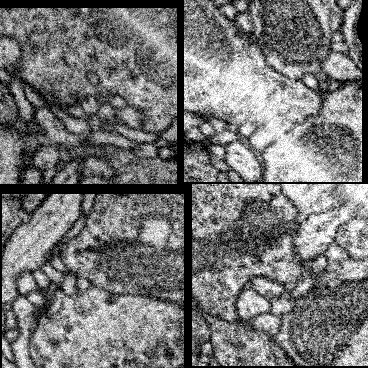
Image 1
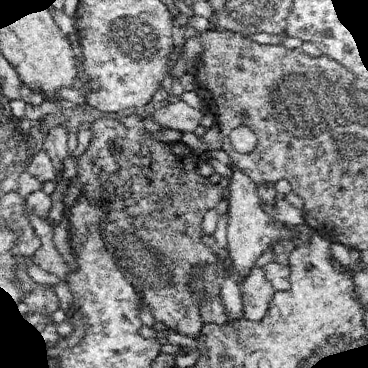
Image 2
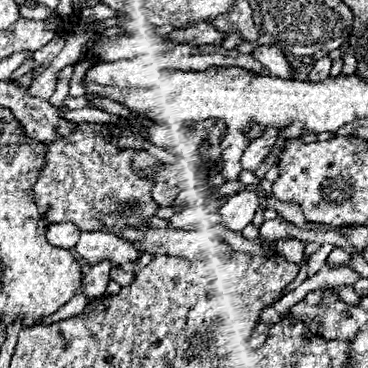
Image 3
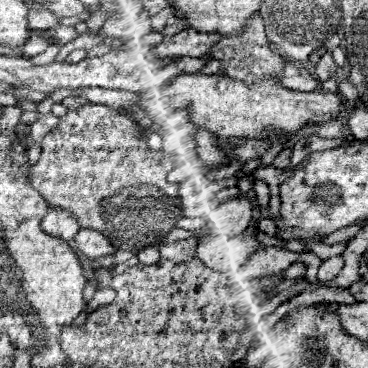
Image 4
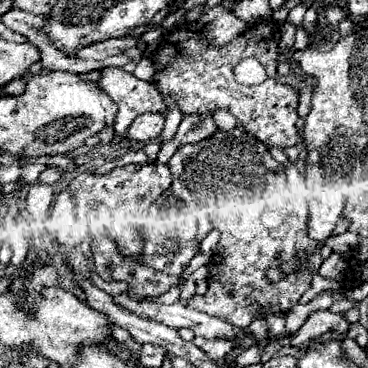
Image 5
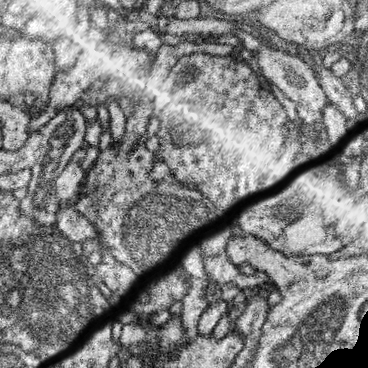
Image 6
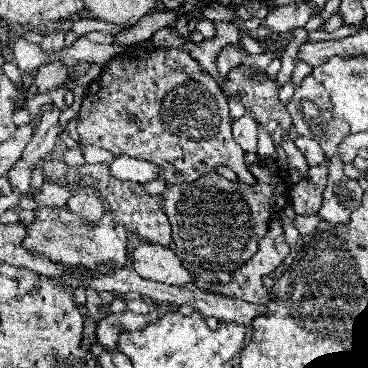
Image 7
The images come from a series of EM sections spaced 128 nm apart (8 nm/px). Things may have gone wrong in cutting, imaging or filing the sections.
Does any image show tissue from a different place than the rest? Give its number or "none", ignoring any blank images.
none

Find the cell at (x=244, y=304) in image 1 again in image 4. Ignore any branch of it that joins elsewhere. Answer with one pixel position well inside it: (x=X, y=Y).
(x=189, y=43)

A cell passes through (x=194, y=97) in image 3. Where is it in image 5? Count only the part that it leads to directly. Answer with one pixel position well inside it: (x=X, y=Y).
(x=128, y=239)

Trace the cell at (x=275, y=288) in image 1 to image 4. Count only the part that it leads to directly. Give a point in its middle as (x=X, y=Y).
(x=297, y=79)

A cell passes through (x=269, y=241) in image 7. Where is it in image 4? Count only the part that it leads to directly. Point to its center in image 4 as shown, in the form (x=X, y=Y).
(x=172, y=324)

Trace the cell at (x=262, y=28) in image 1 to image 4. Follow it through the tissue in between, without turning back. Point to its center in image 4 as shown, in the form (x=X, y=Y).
(x=358, y=320)

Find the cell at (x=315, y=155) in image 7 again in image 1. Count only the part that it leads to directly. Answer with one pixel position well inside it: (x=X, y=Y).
(x=46, y=157)

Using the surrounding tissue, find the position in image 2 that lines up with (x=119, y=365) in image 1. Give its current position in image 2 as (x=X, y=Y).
(x=73, y=332)

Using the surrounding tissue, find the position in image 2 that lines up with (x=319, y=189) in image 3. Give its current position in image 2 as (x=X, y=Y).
(x=140, y=54)

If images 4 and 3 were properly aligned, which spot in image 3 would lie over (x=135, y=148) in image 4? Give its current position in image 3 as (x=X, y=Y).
(x=134, y=150)

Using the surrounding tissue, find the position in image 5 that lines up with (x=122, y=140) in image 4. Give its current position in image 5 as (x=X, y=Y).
(x=238, y=250)

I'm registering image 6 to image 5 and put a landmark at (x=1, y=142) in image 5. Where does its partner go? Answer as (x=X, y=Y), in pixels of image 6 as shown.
(x=348, y=157)

